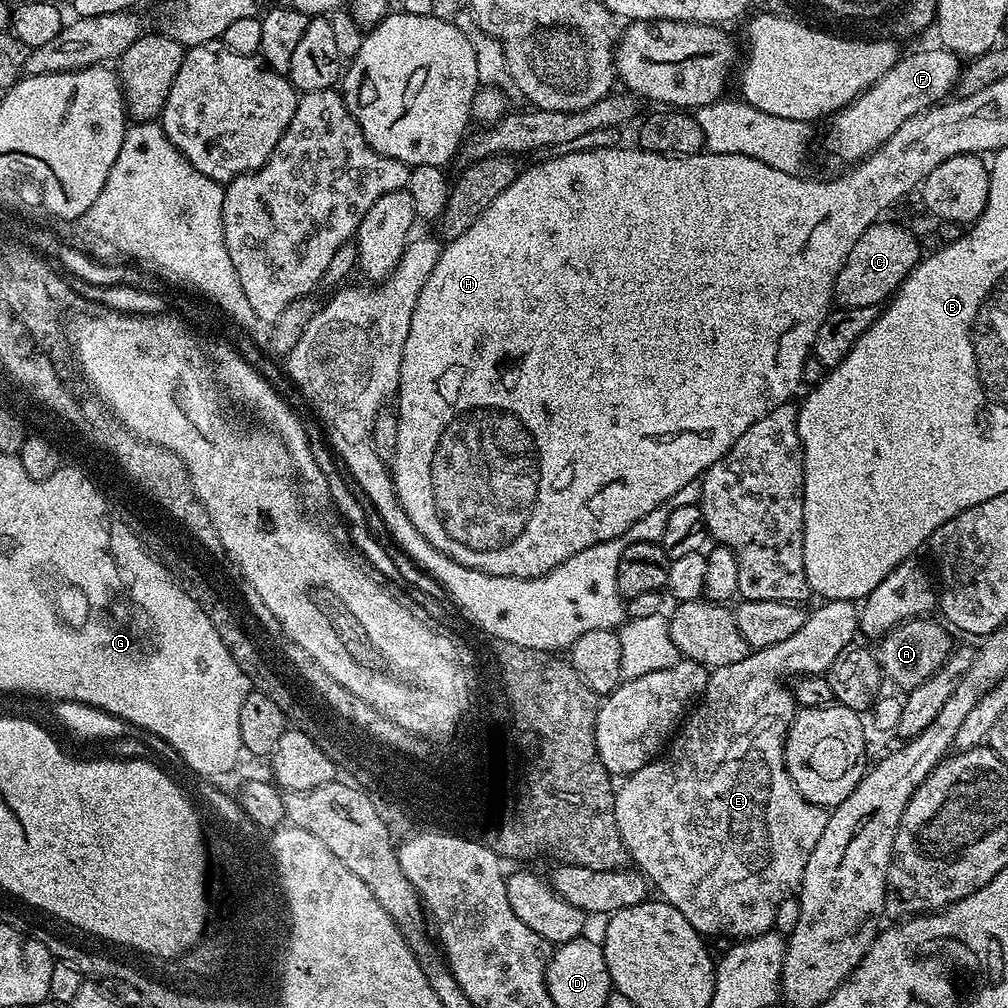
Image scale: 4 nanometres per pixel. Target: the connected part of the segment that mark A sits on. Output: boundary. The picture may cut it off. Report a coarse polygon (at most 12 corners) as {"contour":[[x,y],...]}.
{"contour":[[939,619],[904,620],[878,640],[880,668],[916,688],[954,651]]}

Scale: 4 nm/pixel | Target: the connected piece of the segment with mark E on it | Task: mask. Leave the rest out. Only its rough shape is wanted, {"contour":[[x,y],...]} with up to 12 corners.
{"contour":[[825,600],[711,669],[615,789],[631,863],[701,934],[769,931],[829,809],[784,765]]}

